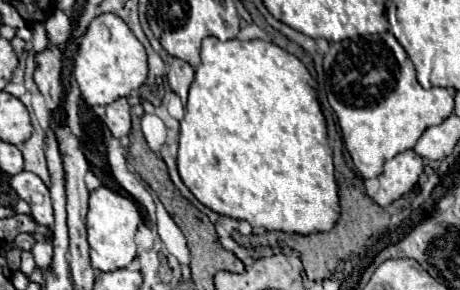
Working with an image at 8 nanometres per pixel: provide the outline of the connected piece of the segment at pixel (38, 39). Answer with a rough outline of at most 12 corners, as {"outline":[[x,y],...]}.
{"outline":[[43,24],[33,26],[33,50],[47,48],[47,32]]}

